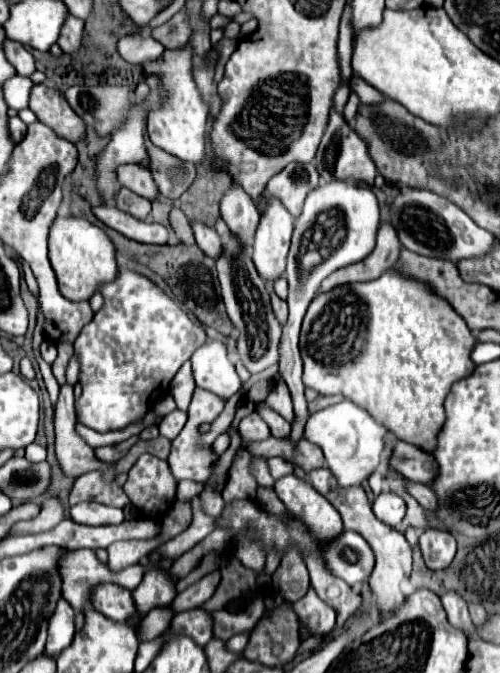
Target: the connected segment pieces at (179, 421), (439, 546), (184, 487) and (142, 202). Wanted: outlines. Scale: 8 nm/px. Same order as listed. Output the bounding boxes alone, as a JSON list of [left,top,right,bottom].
[[159,414,187,440],[419,528,455,570],[177,480,203,502],[115,188,151,220]]

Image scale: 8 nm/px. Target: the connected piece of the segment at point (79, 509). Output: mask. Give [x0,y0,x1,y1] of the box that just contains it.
[69,502,125,526]

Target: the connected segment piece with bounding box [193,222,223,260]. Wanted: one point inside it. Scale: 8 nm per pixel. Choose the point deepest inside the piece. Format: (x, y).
(207, 239)

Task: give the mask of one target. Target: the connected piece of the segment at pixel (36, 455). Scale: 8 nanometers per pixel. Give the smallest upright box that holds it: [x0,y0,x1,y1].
[25,442,45,462]

